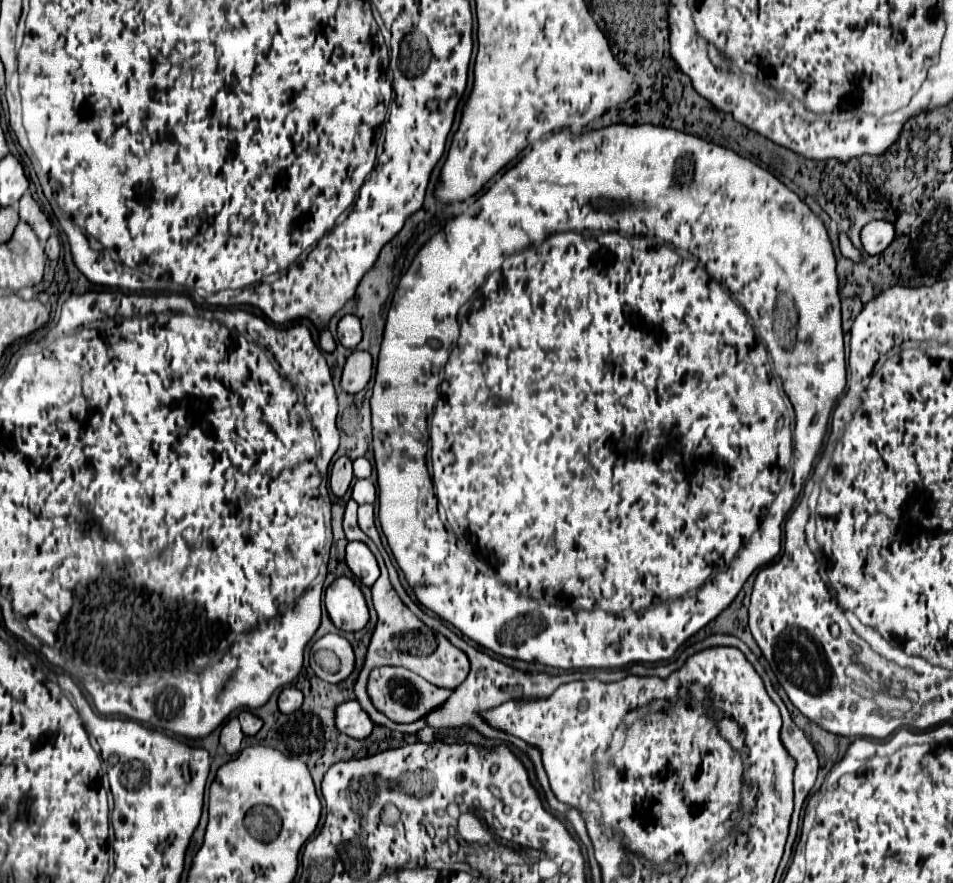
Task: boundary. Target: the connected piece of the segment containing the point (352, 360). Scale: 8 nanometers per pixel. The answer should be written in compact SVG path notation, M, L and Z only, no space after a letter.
M354 351L342 369L342 389L350 395L362 391L372 375L372 357L366 351Z

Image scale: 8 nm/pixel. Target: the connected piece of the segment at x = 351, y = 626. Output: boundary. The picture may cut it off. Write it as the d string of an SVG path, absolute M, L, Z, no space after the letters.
M338 577L338 581L326 589L324 605L332 623L342 631L360 631L368 623L364 595L348 577Z

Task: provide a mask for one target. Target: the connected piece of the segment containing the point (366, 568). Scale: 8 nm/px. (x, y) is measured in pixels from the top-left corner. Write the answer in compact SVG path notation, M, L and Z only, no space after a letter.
M352 541L346 547L346 563L350 567L350 571L362 581L362 585L372 587L374 581L380 575L378 563L372 555L372 551L362 543L362 541Z

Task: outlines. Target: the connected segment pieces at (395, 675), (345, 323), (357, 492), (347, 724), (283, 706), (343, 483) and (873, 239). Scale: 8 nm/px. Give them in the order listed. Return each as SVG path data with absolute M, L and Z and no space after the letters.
M376 667L376 669L372 669L372 673L368 677L366 691L370 693L372 705L396 723L412 723L412 721L424 717L426 713L430 713L432 709L442 705L448 699L448 695L452 693L450 689L440 689L440 687L428 683L426 679L422 679L420 675L416 675L404 667Z
M356 315L342 317L342 321L338 323L338 341L348 349L354 349L362 341L362 327Z
M370 479L356 481L354 487L352 487L352 499L356 503L360 503L360 505L362 503L374 503L374 499L376 499L376 487L374 487L374 483Z
M346 701L336 709L336 717L334 717L336 729L348 737L354 739L364 739L370 735L374 723L370 721L370 717L360 709L358 701Z
M284 687L282 693L278 695L278 707L282 713L294 713L302 705L302 691L296 687Z
M340 457L336 459L336 463L332 465L332 471L330 471L330 489L336 497L342 497L348 487L350 487L350 481L352 481L352 459L348 457Z
M870 221L862 229L862 247L868 255L878 255L894 241L894 225L888 221Z

